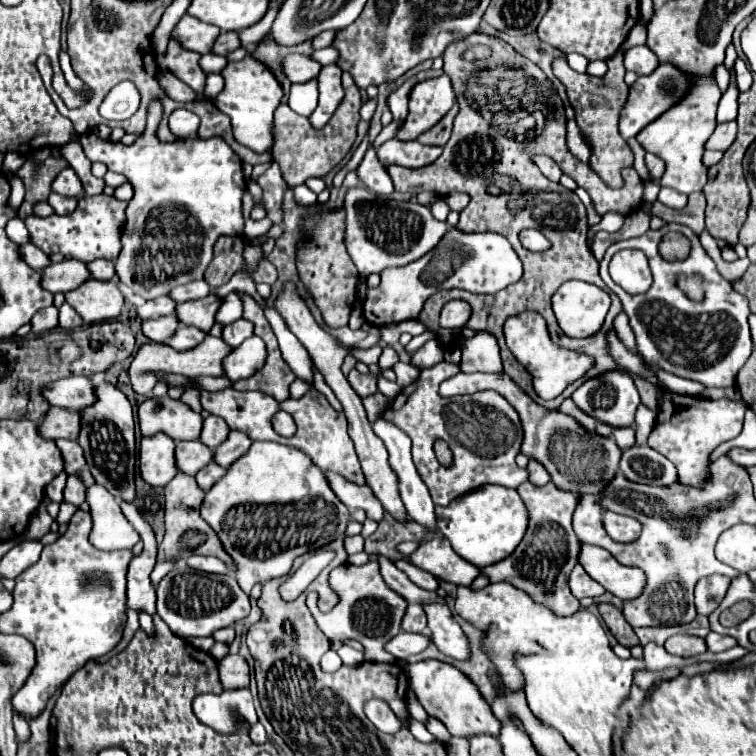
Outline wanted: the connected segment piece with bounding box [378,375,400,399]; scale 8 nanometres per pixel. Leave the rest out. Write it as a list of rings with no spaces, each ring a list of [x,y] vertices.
[[[380,375],[378,389],[380,389],[380,393],[382,393],[382,395],[386,395],[388,399],[394,399],[394,395],[398,395],[398,393],[400,393],[400,389],[396,389],[396,387],[398,387],[396,383],[390,383],[390,381],[386,381],[386,379]]]

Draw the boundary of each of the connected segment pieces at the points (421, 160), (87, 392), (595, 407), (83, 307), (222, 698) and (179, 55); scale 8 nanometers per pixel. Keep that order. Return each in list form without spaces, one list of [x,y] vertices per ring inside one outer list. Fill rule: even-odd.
[[[390,139],[378,149],[378,159],[382,165],[400,165],[400,167],[424,167],[436,161],[442,153],[442,147],[422,145],[418,141],[398,141]]]
[[[66,377],[44,385],[42,393],[50,405],[64,409],[84,409],[94,401],[94,383],[86,377]]]
[[[610,371],[602,379],[596,379],[598,387],[604,387],[608,395],[584,395],[584,385],[572,393],[576,407],[600,423],[616,427],[630,427],[636,407],[640,405],[638,391],[626,373]]]
[[[88,279],[78,289],[64,293],[66,303],[76,309],[84,323],[98,323],[120,315],[124,297],[114,283]]]
[[[250,689],[224,691],[222,695],[202,694],[194,699],[192,708],[204,725],[218,733],[234,733],[240,725],[258,721]]]
[[[176,41],[168,43],[168,49],[164,55],[156,55],[156,65],[160,71],[174,73],[180,81],[184,81],[188,87],[192,87],[198,97],[202,97],[206,73],[200,69],[198,61],[200,61],[200,53],[188,51],[184,47],[180,47]]]

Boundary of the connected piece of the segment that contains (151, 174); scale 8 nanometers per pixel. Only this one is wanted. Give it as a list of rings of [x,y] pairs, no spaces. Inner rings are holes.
[[[176,109],[170,115],[170,131],[180,137],[176,143],[158,141],[152,127],[146,127],[146,131],[131,145],[102,141],[96,133],[84,133],[80,137],[84,153],[90,161],[104,163],[108,171],[124,175],[134,187],[134,197],[128,201],[126,207],[122,251],[116,257],[114,265],[120,283],[124,283],[144,299],[168,295],[176,285],[202,279],[208,263],[212,261],[212,247],[216,239],[220,235],[242,235],[244,229],[242,195],[246,191],[246,181],[242,173],[242,161],[222,137],[198,139],[196,129],[198,117],[188,109]]]

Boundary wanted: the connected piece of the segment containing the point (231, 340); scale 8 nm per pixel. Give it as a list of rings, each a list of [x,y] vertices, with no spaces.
[[[238,319],[232,325],[226,325],[222,329],[222,339],[232,345],[232,349],[236,349],[244,339],[248,339],[252,335],[252,323],[246,319]]]

